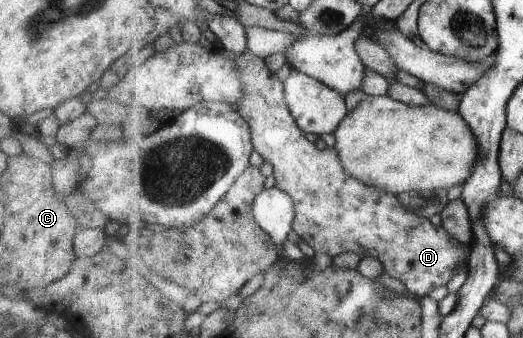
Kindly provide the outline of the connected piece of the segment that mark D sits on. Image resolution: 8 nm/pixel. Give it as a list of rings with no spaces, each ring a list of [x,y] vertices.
[[[249,49],[233,55],[237,56],[235,62],[243,76],[243,86],[246,87],[243,96],[245,100],[236,104],[235,109],[250,123],[255,151],[263,160],[275,166],[277,187],[291,194],[296,213],[292,229],[315,252],[324,252],[332,258],[347,252],[379,258],[384,263],[385,273],[401,281],[408,292],[421,297],[428,296],[435,288],[446,285],[461,266],[468,268],[469,249],[452,237],[443,225],[435,226],[429,218],[407,209],[399,202],[398,196],[390,191],[369,186],[359,178],[354,178],[343,166],[339,150],[335,150],[334,147],[319,150],[313,142],[307,140],[306,133],[299,127],[291,112],[284,83],[270,70],[263,58],[253,54]]]

